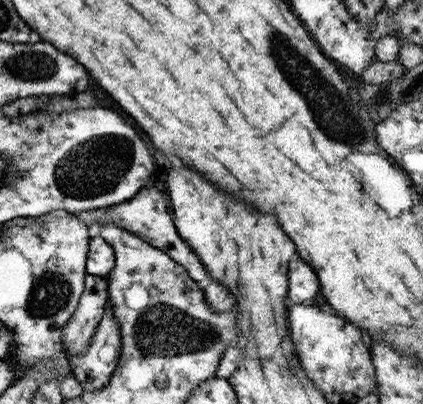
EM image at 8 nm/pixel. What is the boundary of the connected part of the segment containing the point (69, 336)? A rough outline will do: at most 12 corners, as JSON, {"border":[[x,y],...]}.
{"border":[[87,274],[64,325],[68,358],[84,355],[107,309],[106,277]]}

